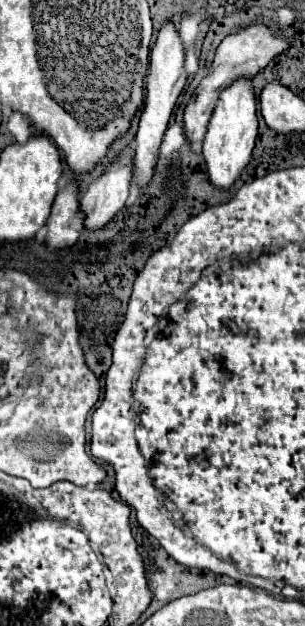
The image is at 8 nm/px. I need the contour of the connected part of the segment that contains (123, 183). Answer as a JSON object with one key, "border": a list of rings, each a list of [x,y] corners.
{"border":[[[128,147],[110,167],[98,177],[80,199],[80,213],[84,213],[84,231],[100,231],[124,207],[130,193],[130,167],[134,149]]]}

